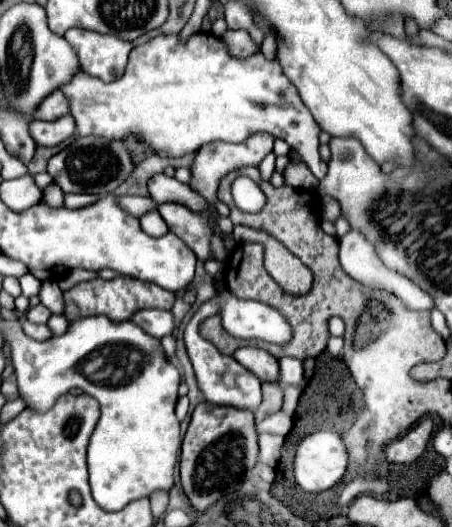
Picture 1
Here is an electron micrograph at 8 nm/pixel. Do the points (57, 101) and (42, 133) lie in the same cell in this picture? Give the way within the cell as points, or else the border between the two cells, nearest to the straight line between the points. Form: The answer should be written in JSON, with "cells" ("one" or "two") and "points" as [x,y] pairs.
{"cells":"two","points":[[34,119],[44,121],[55,121],[61,118],[61,116],[66,116],[70,113]]}

